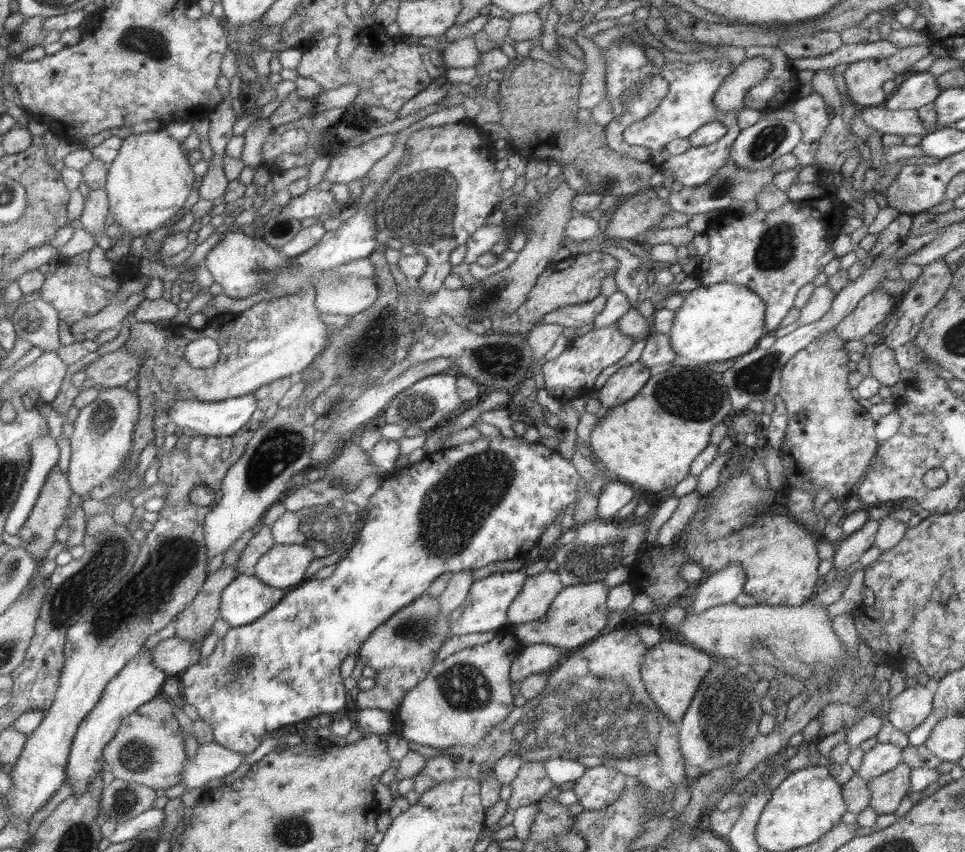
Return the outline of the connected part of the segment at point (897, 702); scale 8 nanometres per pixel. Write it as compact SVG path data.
M933 682L926 686L905 687L903 692L889 700L887 719L898 731L912 732L931 713L934 696Z

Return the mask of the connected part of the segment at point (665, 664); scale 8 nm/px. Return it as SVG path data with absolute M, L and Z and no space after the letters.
M665 636L647 648L640 668L640 680L649 699L671 722L679 724L701 680L708 674L714 658L690 645L671 642Z

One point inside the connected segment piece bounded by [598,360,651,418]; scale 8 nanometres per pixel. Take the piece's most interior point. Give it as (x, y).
(626, 381)

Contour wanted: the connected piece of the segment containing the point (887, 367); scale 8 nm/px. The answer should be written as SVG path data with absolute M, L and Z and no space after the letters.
M883 341L874 345L870 356L868 361L870 375L879 382L880 386L893 386L899 381L899 378L901 378L900 367L895 362L893 350Z

